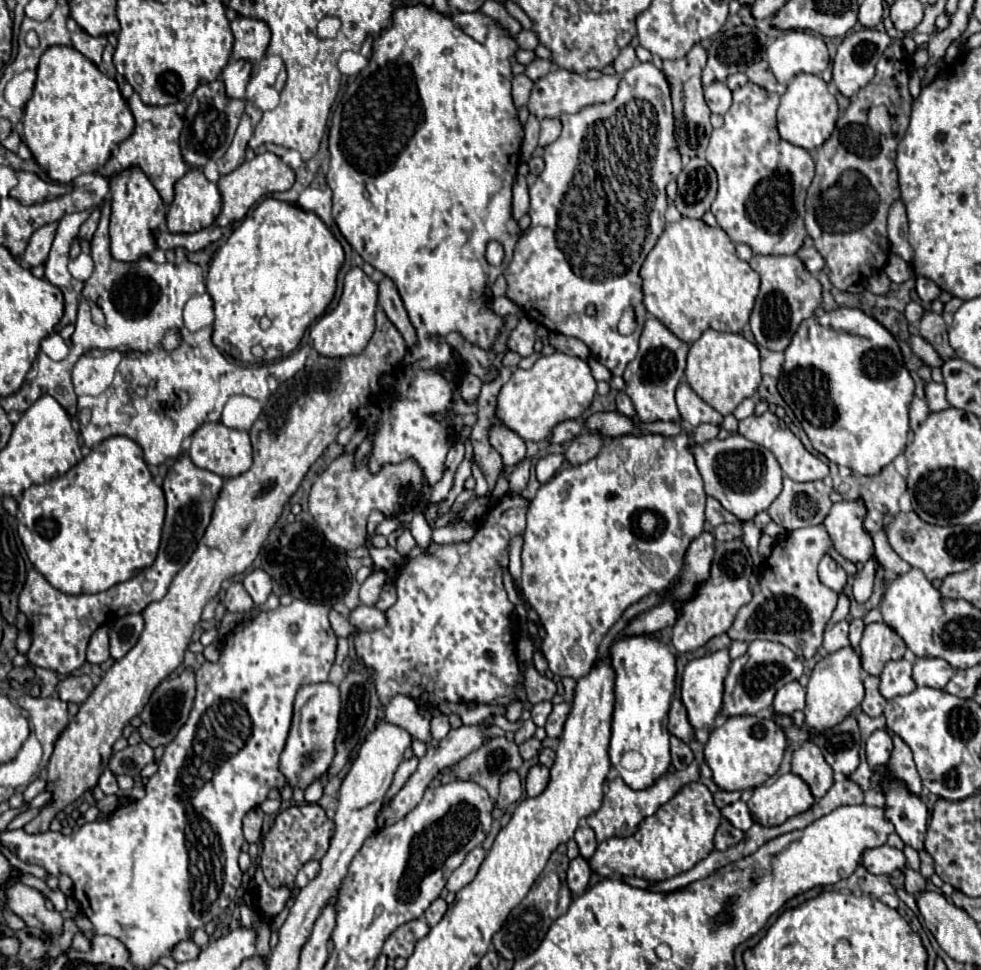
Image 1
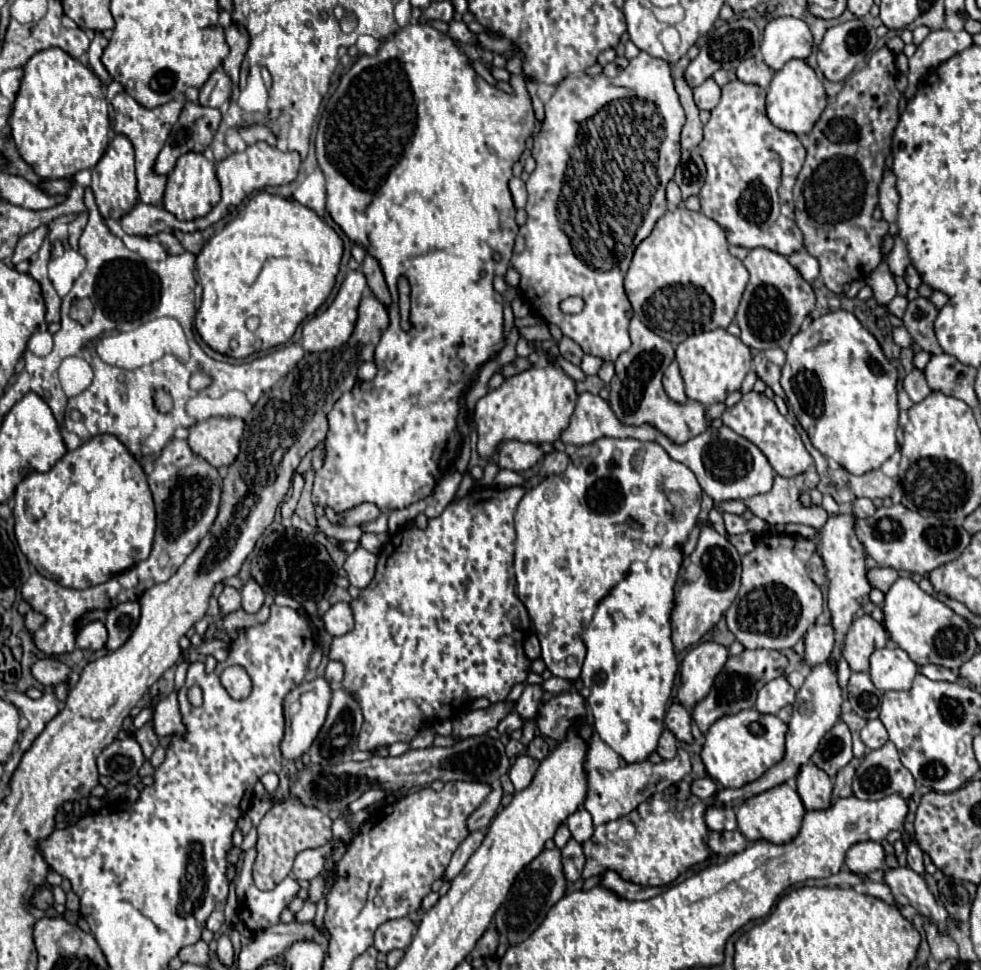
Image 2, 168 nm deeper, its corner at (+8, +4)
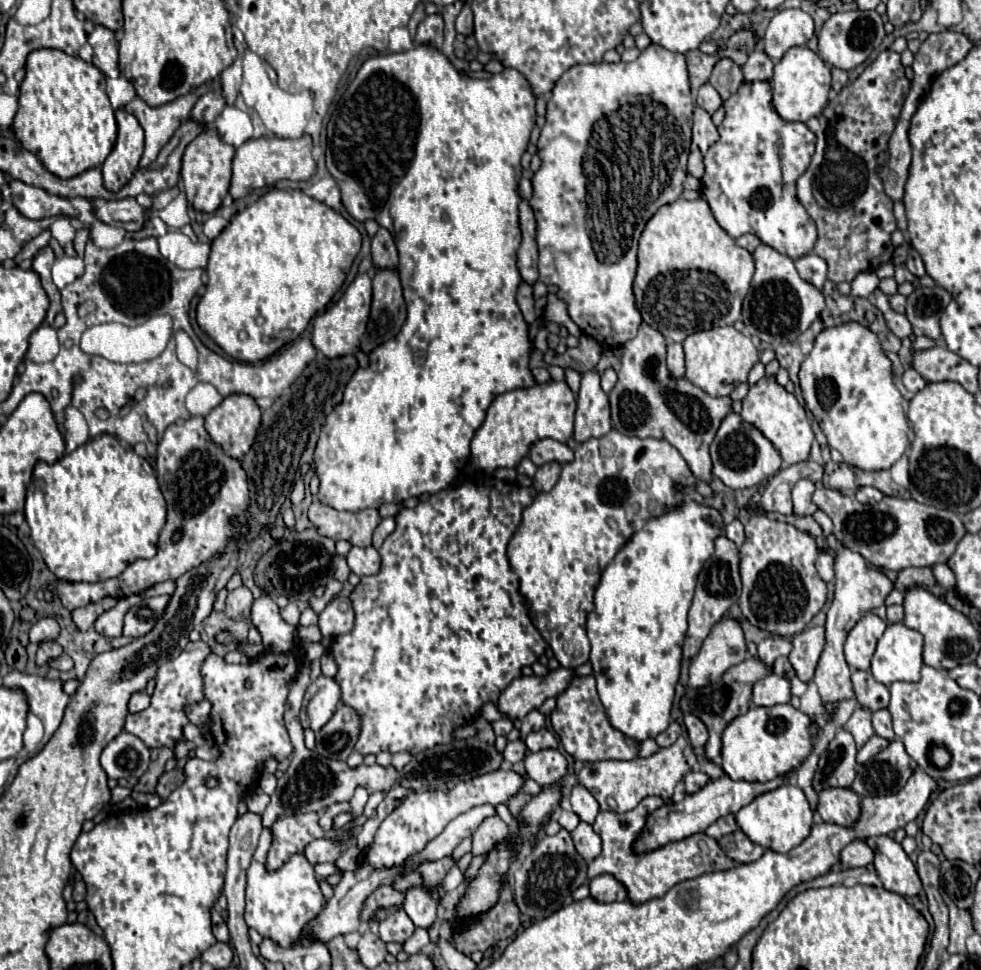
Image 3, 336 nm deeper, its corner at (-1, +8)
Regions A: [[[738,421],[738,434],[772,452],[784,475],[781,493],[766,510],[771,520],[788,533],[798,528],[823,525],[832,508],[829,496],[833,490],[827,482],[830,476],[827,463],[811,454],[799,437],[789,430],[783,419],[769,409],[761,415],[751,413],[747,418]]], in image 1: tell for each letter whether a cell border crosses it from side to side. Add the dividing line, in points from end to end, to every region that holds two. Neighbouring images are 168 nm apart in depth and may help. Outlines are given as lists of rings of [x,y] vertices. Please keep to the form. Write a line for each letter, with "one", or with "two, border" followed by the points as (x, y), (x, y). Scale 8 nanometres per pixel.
A: two, border (784, 476), (787, 475), (795, 481), (826, 480)

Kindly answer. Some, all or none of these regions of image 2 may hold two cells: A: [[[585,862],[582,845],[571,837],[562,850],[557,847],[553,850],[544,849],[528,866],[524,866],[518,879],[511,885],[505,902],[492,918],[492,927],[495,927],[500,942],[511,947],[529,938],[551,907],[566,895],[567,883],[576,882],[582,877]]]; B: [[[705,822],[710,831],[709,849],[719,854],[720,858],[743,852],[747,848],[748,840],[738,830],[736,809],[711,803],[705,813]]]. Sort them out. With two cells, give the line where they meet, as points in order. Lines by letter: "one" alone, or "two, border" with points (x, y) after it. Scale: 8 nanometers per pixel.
A: two, border (560, 850), (562, 873), (567, 882)
B: two, border (737, 829), (723, 831), (710, 831)

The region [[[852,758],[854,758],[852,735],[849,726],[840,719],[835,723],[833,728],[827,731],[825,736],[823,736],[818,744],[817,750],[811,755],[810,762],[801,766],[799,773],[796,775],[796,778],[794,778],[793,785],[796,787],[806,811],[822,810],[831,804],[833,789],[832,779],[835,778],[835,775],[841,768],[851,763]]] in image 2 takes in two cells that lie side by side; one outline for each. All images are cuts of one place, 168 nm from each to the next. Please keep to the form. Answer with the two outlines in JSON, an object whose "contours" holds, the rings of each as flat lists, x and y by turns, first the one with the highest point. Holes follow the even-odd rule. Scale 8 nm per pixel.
{"contours":[[[840,719,823,736,817,750,811,755,810,762,834,779,841,768,851,763,852,758,852,735,849,726]],[[813,762,799,768,793,785,796,787,806,811,825,809,832,802,832,778,829,778]]]}

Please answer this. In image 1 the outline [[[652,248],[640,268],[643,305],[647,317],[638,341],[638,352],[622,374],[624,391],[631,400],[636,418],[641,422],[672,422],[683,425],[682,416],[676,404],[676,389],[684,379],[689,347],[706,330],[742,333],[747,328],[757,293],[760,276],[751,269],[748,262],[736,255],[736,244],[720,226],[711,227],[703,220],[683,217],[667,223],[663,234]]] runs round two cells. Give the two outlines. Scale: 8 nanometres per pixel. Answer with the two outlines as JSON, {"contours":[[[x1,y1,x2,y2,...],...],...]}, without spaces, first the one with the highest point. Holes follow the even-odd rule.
{"contours":[[[683,217,667,223,663,234,652,248,640,268,643,305,647,316,657,318,676,338,691,345,706,330,729,333,742,333,747,328,757,293,760,289,760,276,751,269,748,262,736,255,736,244,720,226,711,227,703,220]],[[646,317,638,341,637,355,627,364,622,374,625,380,625,394,631,400,639,421,645,423,663,421,683,425,675,394,677,385,684,379,689,347,690,345,676,338,675,334,665,328,657,318]]]}

